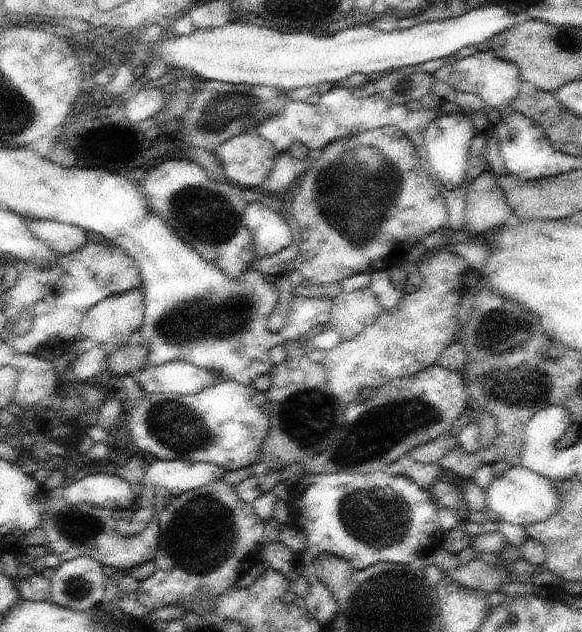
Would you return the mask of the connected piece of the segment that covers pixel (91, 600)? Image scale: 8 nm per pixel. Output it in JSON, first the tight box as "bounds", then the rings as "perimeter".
{"bounds":[50,556,107,612],"perimeter":[[[80,556],[68,560],[56,568],[55,575],[51,580],[50,602],[78,612],[88,612],[104,600],[105,584],[107,576],[104,575],[103,565],[90,556]]]}

